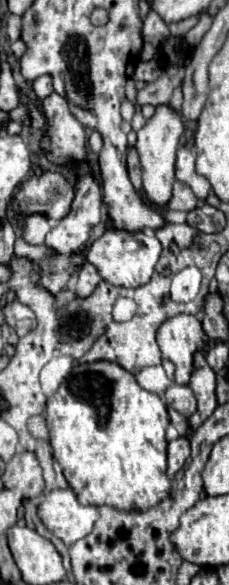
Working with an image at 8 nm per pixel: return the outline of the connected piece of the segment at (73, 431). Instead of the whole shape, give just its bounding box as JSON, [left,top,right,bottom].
[46,360,170,512]

